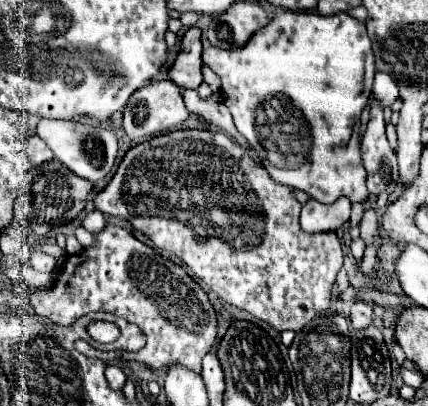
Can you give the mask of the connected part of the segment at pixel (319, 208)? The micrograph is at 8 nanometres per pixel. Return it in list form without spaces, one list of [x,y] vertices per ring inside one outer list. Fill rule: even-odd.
[[[346,197],[338,199],[332,205],[318,203],[310,199],[302,207],[300,225],[306,233],[326,233],[326,231],[338,231],[344,223],[350,219],[350,201]]]

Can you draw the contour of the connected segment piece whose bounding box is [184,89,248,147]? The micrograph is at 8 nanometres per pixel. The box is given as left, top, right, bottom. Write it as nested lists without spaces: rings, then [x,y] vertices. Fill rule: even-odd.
[[[186,89],[184,91],[184,103],[186,103],[190,113],[204,117],[208,123],[220,127],[226,135],[230,135],[236,143],[240,143],[242,147],[248,147],[248,141],[234,127],[232,115],[230,115],[230,111],[224,105],[224,99],[220,95],[210,95],[210,97],[202,99],[196,89]]]

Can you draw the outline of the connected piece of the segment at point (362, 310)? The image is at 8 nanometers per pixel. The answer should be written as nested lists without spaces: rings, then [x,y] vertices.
[[[363,301],[355,302],[350,311],[350,323],[354,329],[366,329],[373,320],[372,307]]]

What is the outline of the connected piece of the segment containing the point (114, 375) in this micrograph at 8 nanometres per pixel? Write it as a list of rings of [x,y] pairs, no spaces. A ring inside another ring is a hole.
[[[110,365],[110,367],[106,367],[106,381],[108,381],[108,385],[112,389],[122,389],[124,383],[126,383],[126,375],[124,375],[124,371],[120,367]]]

